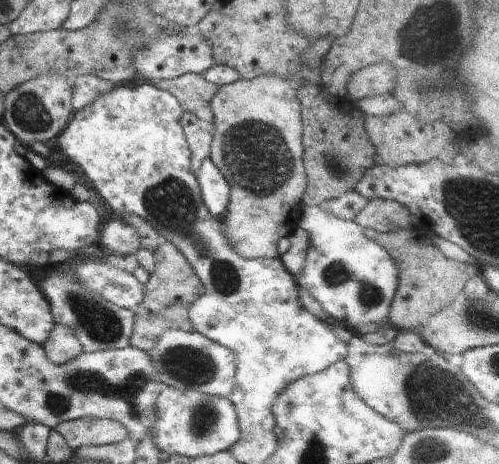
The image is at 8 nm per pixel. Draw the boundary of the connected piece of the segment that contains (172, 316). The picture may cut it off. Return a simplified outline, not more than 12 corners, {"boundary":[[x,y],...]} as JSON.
{"boundary":[[172,241],[153,252],[129,344],[192,330],[205,286]]}

